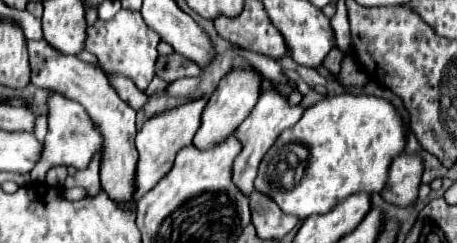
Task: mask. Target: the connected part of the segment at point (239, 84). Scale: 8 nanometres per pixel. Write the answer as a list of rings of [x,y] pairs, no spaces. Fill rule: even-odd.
[[[234,68],[232,72],[228,72],[220,80],[218,88],[214,90],[214,94],[210,96],[210,100],[204,108],[202,126],[194,136],[194,146],[208,148],[208,146],[224,142],[224,138],[228,134],[232,134],[244,122],[244,118],[250,114],[252,106],[256,106],[260,92],[262,92],[262,76],[254,68]]]

